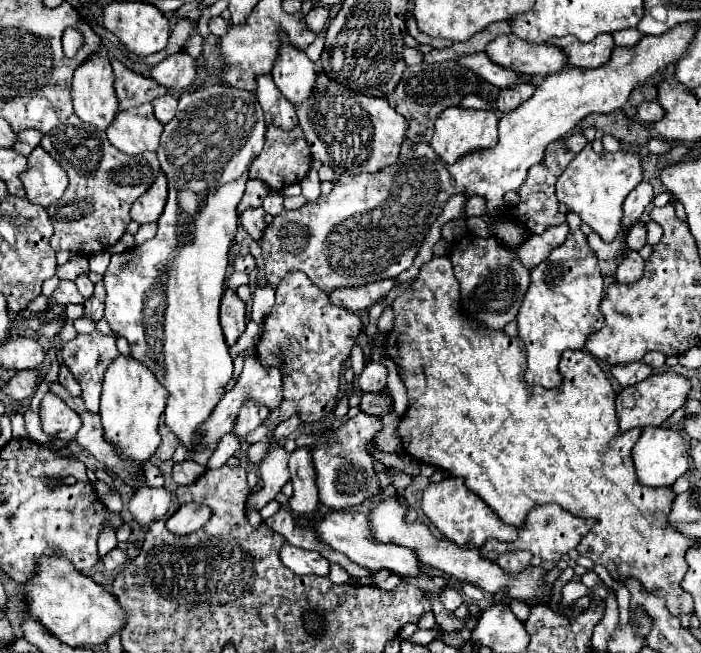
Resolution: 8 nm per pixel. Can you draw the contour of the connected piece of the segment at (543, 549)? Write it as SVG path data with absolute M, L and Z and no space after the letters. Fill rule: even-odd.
M545 504L545 506L537 506L533 508L527 518L525 518L525 526L519 530L519 536L517 540L511 544L511 542L499 542L496 539L489 539L489 548L487 544L483 546L483 556L497 556L501 552L507 552L507 550L531 550L535 556L541 556L543 560L559 560L561 556L565 556L569 550L577 548L577 544L585 538L585 534L591 530L593 522L587 522L587 520L581 520L581 518L575 518L573 514L565 512L563 508L559 508L557 504Z

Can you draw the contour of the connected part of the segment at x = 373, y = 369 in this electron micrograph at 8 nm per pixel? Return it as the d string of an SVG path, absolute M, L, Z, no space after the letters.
M367 362L359 380L357 390L359 392L379 392L387 382L387 368L379 362Z

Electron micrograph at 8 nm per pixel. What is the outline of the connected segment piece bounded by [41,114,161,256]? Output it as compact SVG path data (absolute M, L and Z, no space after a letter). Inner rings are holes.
M75 114L45 134L41 148L47 150L69 176L69 188L65 194L55 206L47 206L49 220L55 228L49 244L55 252L71 250L91 256L113 246L127 232L131 204L149 190L161 172L155 152L137 156L121 154L121 150L113 150L105 132L81 122Z

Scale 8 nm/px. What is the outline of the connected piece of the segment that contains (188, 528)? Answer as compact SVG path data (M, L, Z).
M183 504L169 520L167 520L167 530L177 536L185 536L191 532L197 532L201 524L211 518L211 510L207 506L197 506L197 504Z

